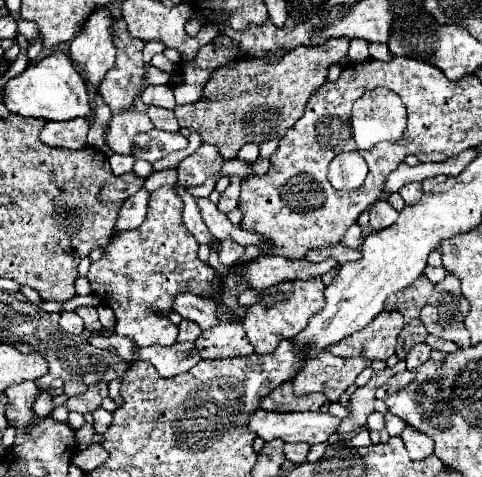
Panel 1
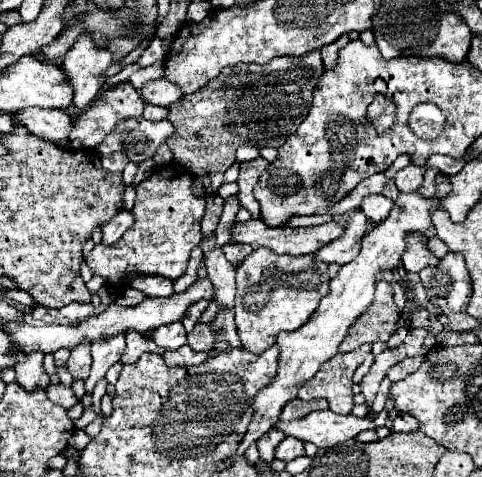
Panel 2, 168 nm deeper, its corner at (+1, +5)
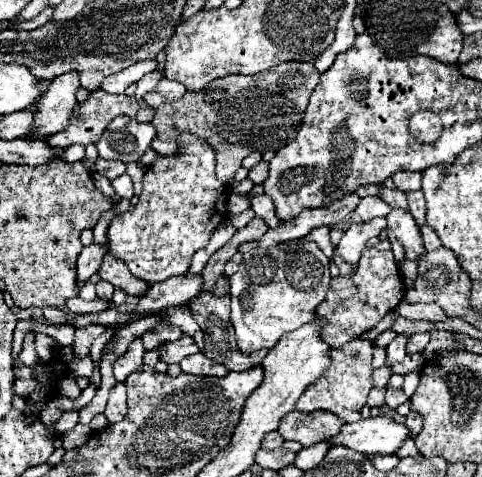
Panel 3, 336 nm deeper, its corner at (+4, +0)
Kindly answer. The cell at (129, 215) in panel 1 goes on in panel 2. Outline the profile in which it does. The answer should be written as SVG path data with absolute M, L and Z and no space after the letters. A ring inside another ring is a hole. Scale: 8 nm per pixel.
M120 210L114 218L102 224L102 244L114 244L134 222L132 212Z

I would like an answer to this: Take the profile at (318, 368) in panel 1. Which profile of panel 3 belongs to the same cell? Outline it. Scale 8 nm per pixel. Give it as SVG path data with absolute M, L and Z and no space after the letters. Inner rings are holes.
M353 339L353 343L347 343L343 349L331 351L331 367L319 377L317 383L307 387L307 391L299 397L297 409L303 413L311 413L315 409L331 411L345 423L353 423L361 419L361 407L367 401L367 395L371 391L371 359L373 359L373 343L367 339Z

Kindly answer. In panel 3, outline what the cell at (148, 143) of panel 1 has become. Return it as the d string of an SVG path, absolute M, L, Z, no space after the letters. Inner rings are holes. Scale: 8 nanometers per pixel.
M115 117L101 139L95 143L101 159L121 159L123 163L139 161L157 135L151 123L139 123L131 117Z

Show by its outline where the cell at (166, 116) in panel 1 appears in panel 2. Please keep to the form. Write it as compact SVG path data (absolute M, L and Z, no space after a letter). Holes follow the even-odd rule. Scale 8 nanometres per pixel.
M146 104L142 116L144 116L146 120L164 120L164 118L166 118L166 108L154 106L154 104Z

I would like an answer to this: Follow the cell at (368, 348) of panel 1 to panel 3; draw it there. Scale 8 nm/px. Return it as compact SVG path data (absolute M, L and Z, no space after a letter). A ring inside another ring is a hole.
M381 241L371 249L363 249L357 273L351 277L335 277L329 285L323 305L317 307L319 315L329 315L329 323L327 327L323 327L323 339L327 339L333 349L341 349L351 339L357 339L363 333L371 331L387 315L387 311L395 309L401 303L403 295L405 285L393 259L391 243Z

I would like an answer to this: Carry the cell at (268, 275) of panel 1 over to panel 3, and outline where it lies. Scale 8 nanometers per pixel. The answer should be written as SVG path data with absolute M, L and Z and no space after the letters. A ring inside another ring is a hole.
M373 219L371 223L351 223L351 227L343 233L339 245L335 247L335 253L341 255L347 263L357 263L367 239L377 237L385 227L385 219Z

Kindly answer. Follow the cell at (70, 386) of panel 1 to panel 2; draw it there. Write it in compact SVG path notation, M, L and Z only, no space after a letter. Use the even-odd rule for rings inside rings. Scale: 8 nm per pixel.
M90 342L78 344L72 350L72 354L70 354L70 358L68 358L66 364L68 364L68 370L70 370L70 374L72 374L74 380L78 380L78 378L86 380L88 378L88 372L90 372L90 364L92 364L92 358L90 358Z

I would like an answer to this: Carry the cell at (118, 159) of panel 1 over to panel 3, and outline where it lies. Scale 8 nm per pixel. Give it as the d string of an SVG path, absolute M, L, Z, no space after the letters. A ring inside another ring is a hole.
M97 159L95 169L99 175L107 177L109 181L113 181L115 177L119 177L121 173L125 173L125 163L115 163L115 161L107 161L107 159Z

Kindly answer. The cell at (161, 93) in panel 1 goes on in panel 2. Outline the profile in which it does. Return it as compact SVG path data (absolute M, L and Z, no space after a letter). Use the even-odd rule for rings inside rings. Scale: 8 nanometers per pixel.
M158 78L158 80L152 80L152 82L146 82L142 88L140 88L144 100L148 104L156 104L156 106L168 106L176 100L180 100L184 94L178 86L174 86L170 80L166 78Z

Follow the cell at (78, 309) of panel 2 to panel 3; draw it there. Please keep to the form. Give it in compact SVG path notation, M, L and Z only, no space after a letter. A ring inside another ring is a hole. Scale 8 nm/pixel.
M75 297L75 299L69 299L67 301L67 311L71 315L87 315L87 313L99 313L103 309L109 307L109 301L103 301L103 299L93 299L93 301L83 301L81 297Z

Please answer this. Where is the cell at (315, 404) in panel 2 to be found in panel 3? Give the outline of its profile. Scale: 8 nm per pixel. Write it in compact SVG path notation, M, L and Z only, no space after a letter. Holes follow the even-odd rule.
M291 411L281 419L279 433L283 439L299 441L307 447L335 435L341 425L343 421L329 411L313 411L309 415L301 411Z

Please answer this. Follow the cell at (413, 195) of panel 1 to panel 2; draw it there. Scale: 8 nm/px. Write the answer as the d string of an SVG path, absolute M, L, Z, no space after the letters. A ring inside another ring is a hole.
M408 164L400 172L396 172L394 184L398 186L400 192L416 192L422 186L422 176L424 176L424 168Z

